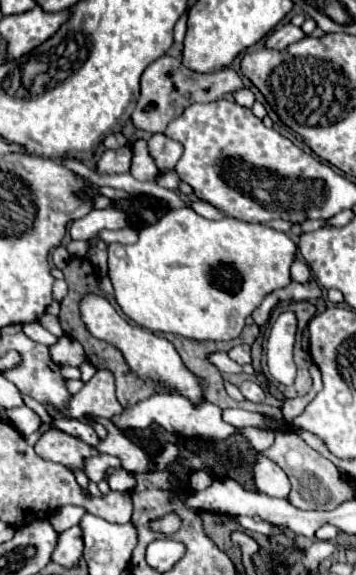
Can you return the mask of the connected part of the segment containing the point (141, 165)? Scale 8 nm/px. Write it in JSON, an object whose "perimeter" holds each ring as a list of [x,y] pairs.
{"perimeter":[[[136,141],[134,143],[134,157],[132,157],[130,175],[138,181],[154,181],[156,175],[158,175],[156,165],[152,165],[152,157],[148,157],[146,141]]]}

